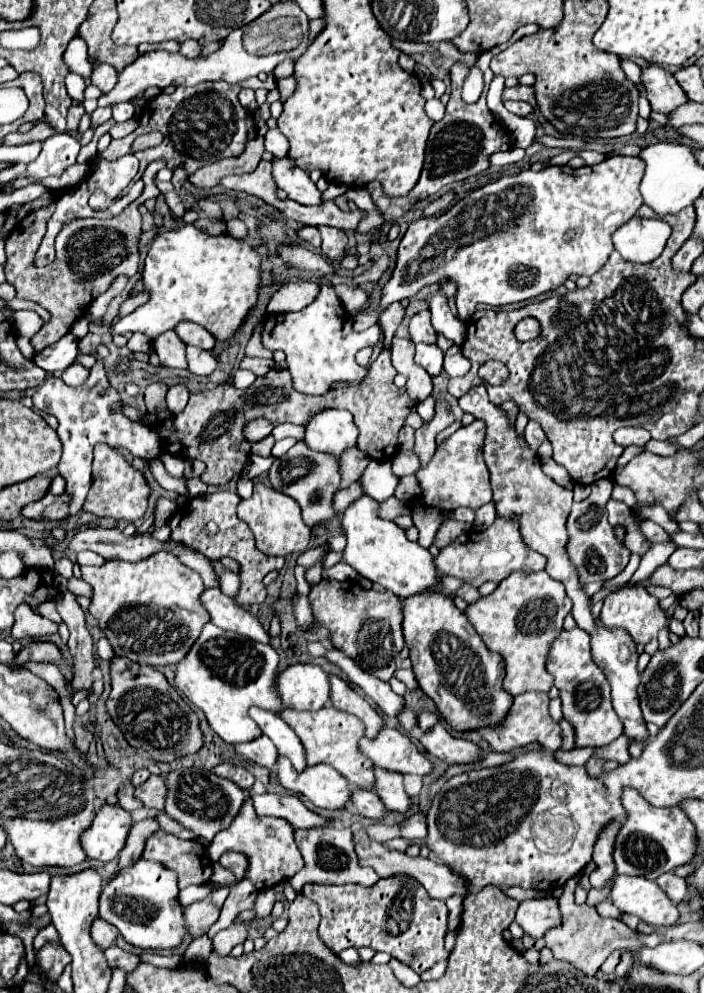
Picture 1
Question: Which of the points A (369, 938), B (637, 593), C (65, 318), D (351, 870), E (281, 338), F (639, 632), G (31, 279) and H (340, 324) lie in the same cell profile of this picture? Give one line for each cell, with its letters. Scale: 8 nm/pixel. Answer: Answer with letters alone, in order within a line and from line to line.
A
B F
C G
D
E H

